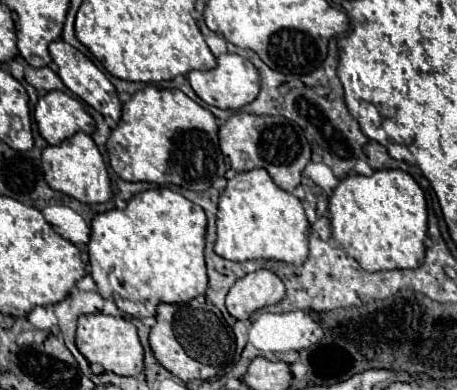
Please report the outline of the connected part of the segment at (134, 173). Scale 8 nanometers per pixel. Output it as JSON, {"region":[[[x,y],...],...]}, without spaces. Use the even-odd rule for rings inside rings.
{"region":[[[144,87],[122,105],[118,127],[108,137],[110,165],[124,181],[180,185],[206,191],[214,179],[224,177],[224,159],[218,147],[216,117],[180,89]]]}

